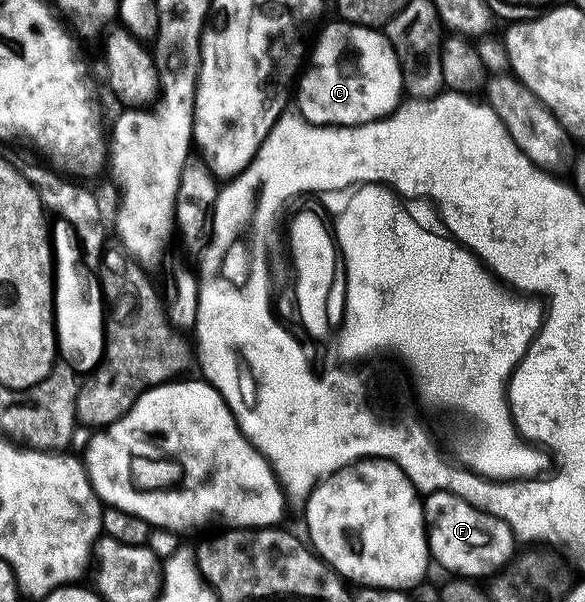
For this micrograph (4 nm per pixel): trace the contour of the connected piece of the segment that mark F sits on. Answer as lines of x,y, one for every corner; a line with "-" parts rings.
431,492
425,497
424,511
426,513
426,540
430,543
430,555
433,563
447,568
447,573
457,574
462,578
489,577
499,570
505,569
516,555
516,537
514,531
500,518
481,512
476,506
464,502
451,492

